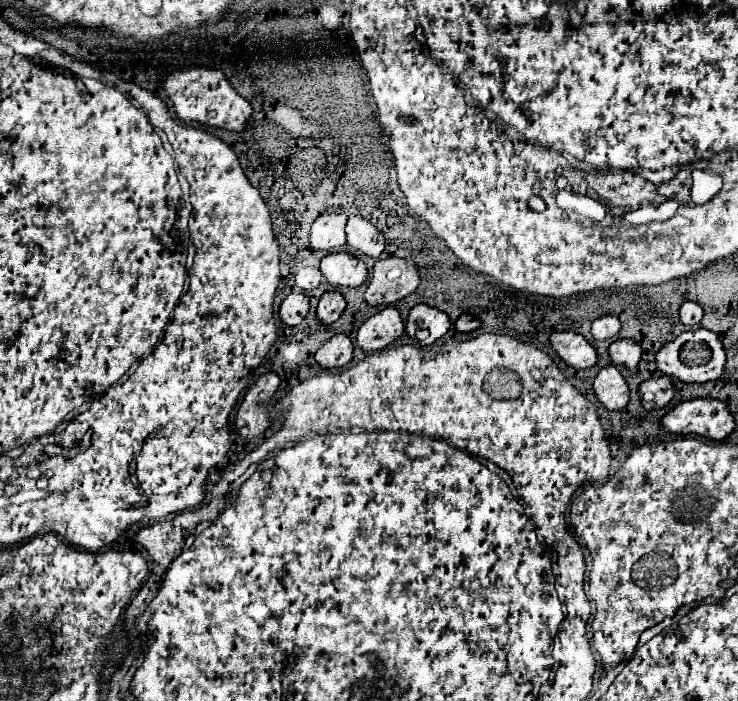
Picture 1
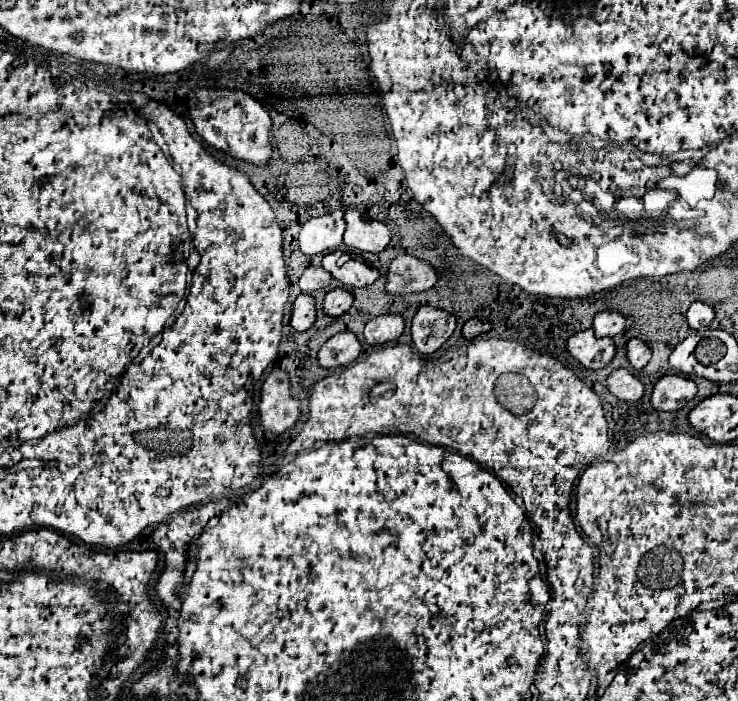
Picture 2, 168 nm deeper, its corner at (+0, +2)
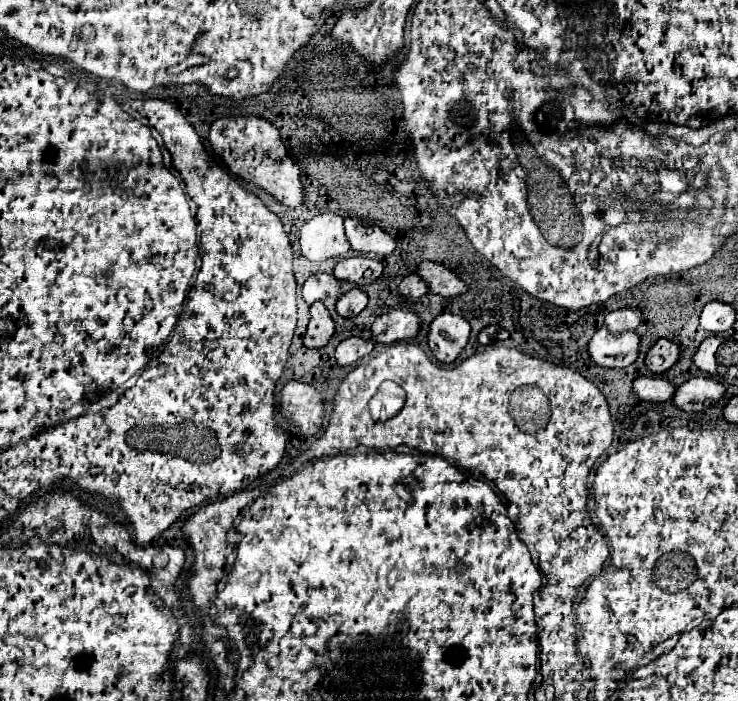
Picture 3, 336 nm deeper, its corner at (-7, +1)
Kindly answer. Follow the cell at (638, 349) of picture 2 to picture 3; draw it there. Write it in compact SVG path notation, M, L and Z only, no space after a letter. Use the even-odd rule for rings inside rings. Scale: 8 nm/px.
M662 338L662 340L658 340L658 342L650 348L650 352L648 352L648 356L646 356L646 366L648 366L654 374L662 374L662 372L666 372L668 368L672 368L672 366L680 360L680 354L682 354L682 348L680 348L678 342ZM658 356L664 358L662 364L654 364L654 358L658 358Z

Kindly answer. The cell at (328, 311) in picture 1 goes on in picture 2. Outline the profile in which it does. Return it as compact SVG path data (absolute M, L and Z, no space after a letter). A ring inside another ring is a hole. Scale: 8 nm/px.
M333 289L333 291L329 291L329 293L325 295L323 311L325 311L327 315L337 317L337 315L343 315L343 313L351 307L351 303L353 303L351 291L347 291L347 289Z

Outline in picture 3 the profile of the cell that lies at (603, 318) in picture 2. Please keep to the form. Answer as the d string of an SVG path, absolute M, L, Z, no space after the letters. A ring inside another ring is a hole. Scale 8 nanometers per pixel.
M622 308L622 310L614 310L606 316L606 328L612 334L624 332L624 330L636 330L640 324L640 312L632 310L632 308Z

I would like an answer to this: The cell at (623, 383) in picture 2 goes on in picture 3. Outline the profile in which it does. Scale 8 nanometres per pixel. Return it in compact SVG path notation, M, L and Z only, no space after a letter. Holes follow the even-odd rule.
M640 376L634 380L634 392L638 398L648 400L648 402L666 402L674 396L676 386L664 378Z

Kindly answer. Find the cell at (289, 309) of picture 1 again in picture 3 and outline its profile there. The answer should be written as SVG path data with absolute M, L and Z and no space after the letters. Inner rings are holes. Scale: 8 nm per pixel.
M316 302L310 308L310 324L304 336L304 346L306 348L326 348L328 340L334 334L334 320L330 318L326 306L322 302Z

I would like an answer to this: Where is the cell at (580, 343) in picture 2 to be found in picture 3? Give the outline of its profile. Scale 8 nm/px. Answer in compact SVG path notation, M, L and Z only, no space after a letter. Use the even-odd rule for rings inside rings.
M604 326L590 340L590 356L598 366L626 368L636 362L640 350L640 334L626 330L622 334L610 334Z

